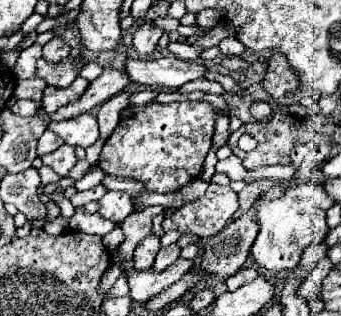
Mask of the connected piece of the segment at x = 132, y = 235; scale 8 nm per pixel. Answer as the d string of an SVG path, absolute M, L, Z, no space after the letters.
M154 206L154 208L146 208L144 212L134 212L132 216L128 216L122 222L122 232L126 236L126 240L118 246L118 254L120 254L120 268L124 268L126 260L132 258L132 252L136 248L136 244L146 238L152 232L152 218L156 214L160 214L162 208Z

